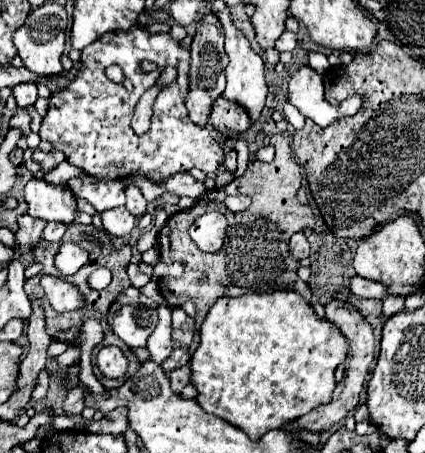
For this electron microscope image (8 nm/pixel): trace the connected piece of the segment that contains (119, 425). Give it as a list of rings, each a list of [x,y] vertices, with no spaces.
[[[117,407],[109,415],[105,415],[101,421],[91,421],[87,425],[87,431],[89,433],[115,433],[115,435],[123,435],[127,431],[127,427],[129,427],[129,423],[127,423],[127,409],[125,407]]]

